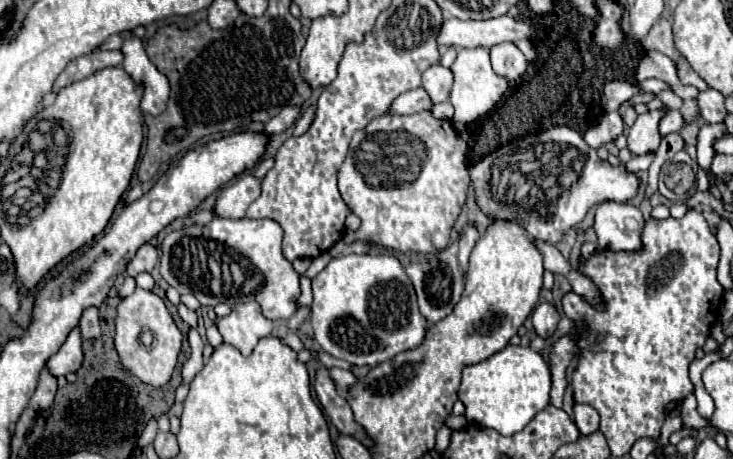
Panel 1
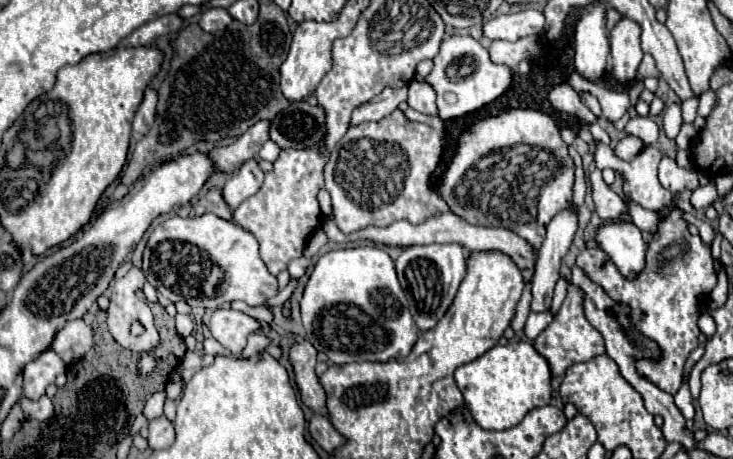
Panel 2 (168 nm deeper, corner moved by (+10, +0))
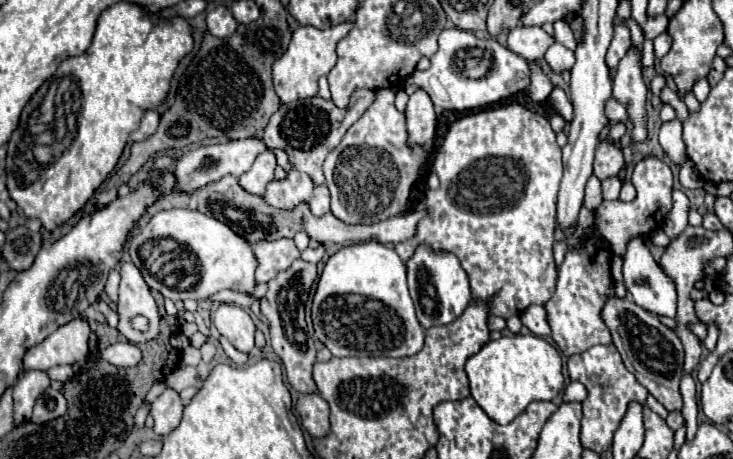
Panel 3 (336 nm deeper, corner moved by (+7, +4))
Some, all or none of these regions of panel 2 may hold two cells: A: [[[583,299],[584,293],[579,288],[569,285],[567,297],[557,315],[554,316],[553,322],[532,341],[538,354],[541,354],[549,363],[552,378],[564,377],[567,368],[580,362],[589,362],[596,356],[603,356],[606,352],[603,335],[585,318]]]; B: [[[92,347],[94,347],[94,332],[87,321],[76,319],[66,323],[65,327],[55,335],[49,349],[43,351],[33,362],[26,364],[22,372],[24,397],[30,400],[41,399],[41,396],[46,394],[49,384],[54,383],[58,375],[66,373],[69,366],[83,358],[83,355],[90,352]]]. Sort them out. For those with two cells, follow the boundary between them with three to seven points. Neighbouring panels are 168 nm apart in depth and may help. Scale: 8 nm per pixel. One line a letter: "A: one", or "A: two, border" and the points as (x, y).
A: one
B: two, border (50, 346), (59, 356), (68, 366)

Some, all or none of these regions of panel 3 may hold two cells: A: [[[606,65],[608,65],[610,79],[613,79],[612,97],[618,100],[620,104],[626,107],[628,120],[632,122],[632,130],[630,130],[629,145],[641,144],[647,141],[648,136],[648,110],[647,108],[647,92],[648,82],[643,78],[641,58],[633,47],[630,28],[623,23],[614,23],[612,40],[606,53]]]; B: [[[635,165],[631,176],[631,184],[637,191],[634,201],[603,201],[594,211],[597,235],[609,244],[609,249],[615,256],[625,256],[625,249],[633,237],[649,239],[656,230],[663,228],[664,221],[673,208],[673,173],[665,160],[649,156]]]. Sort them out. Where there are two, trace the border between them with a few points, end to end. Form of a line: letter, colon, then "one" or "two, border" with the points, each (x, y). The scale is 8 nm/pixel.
A: two, border (632, 46), (618, 62), (613, 79)
B: one

